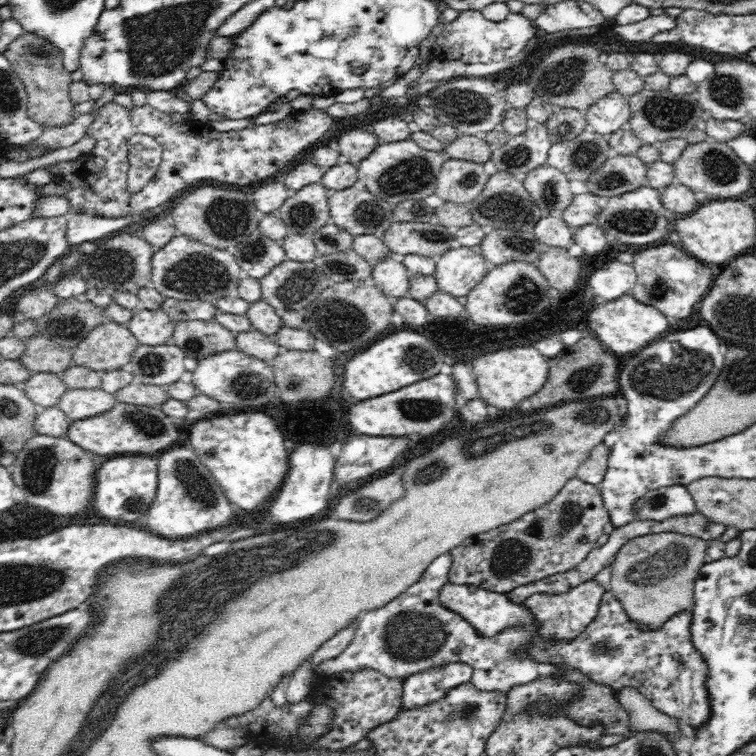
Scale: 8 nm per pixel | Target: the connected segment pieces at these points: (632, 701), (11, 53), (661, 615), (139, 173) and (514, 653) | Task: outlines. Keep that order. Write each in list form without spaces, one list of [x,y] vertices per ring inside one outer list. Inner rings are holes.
[[[626,687],[616,695],[622,708],[628,713],[631,731],[655,730],[665,734],[671,742],[680,738],[678,719],[658,710],[635,688]]]
[[[25,31],[9,44],[3,54],[25,86],[29,97],[28,113],[34,122],[42,125],[42,128],[63,127],[68,126],[78,116],[69,95],[69,88],[74,80],[71,72],[64,69],[61,51],[50,41],[36,33]]]
[[[672,531],[659,533],[630,540],[618,550],[611,564],[609,590],[622,603],[628,618],[640,623],[646,629],[660,628],[672,615],[684,610],[688,611],[694,606],[695,580],[699,575],[700,567],[705,563],[705,552],[708,550],[707,542],[696,537],[686,538]]]
[[[136,133],[127,142],[127,161],[128,190],[136,194],[158,172],[161,148],[154,137]]]
[[[444,553],[435,558],[422,576],[400,596],[391,600],[382,608],[366,611],[357,618],[356,634],[348,646],[338,656],[326,659],[317,666],[318,674],[333,675],[341,672],[352,672],[360,669],[374,669],[390,678],[408,678],[411,674],[422,672],[433,666],[460,662],[472,668],[470,682],[482,691],[502,691],[504,695],[520,684],[530,684],[542,674],[548,674],[547,669],[529,656],[529,646],[533,637],[533,628],[525,626],[510,626],[492,638],[482,638],[477,630],[466,622],[459,614],[444,608],[439,601],[442,586],[449,581],[449,568],[452,555]]]

